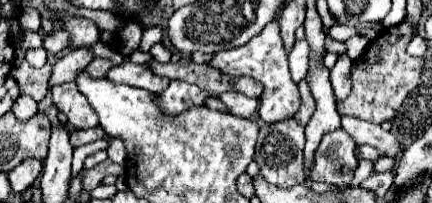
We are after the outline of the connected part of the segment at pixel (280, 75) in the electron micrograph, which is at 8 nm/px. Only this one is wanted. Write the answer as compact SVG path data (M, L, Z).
M270 21L248 45L230 49L230 51L218 51L214 53L214 57L208 61L210 67L218 69L220 73L228 75L228 77L252 77L254 81L258 81L264 91L260 95L260 117L266 123L276 123L276 121L284 121L296 115L296 111L300 109L300 91L298 85L292 81L290 77L290 69L288 69L288 55L284 53L282 47L282 39L280 39L280 27L278 21Z

